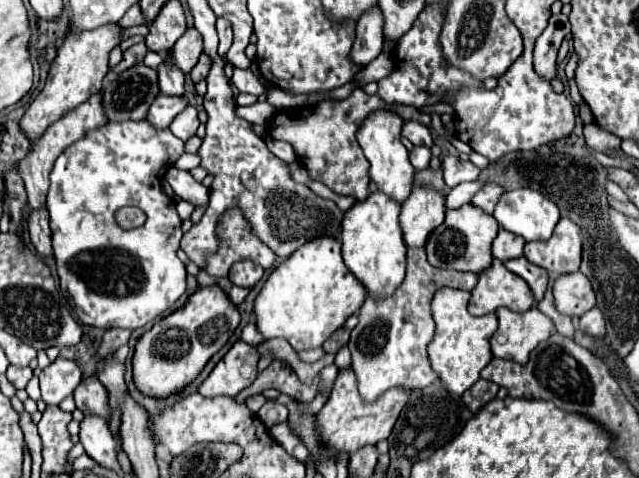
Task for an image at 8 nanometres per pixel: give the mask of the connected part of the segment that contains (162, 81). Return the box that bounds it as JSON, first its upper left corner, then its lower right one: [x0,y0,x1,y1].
[158,62,184,96]

